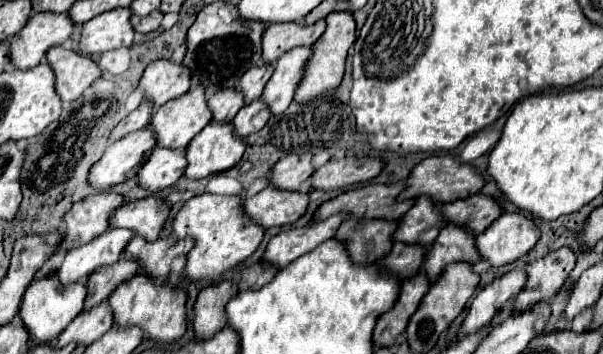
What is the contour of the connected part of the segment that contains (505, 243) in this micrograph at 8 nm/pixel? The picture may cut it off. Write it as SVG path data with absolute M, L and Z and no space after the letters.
M504 213L476 239L476 243L482 257L490 261L492 267L500 267L526 255L538 239L540 231L532 219L522 213Z

